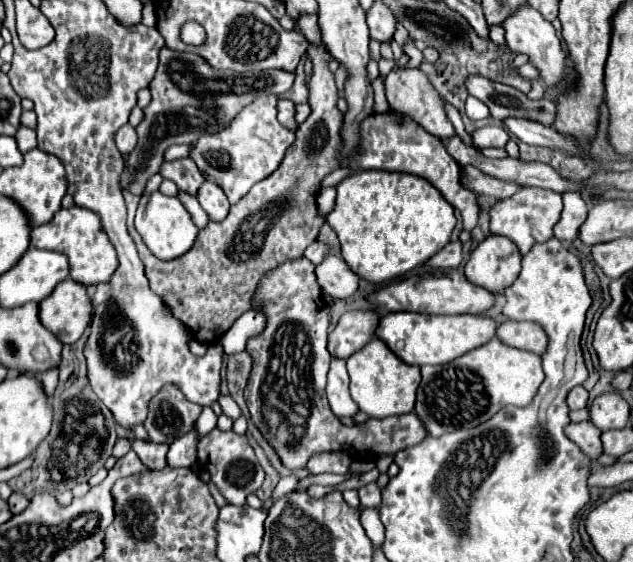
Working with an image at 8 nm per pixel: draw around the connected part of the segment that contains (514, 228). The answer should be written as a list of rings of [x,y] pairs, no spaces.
[[[521,188],[515,196],[507,200],[497,200],[489,210],[489,228],[493,234],[511,238],[523,254],[531,250],[533,244],[545,242],[553,236],[553,226],[559,222],[563,210],[561,196],[543,188]]]

